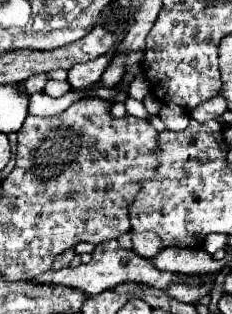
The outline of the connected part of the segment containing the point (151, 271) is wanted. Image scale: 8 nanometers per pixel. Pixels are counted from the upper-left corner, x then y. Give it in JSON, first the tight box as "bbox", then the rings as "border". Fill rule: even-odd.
{"bbox":[31,239,207,297],"border":[[[111,239],[111,241],[105,241],[105,243],[99,243],[93,251],[93,259],[87,263],[87,265],[79,265],[79,267],[65,267],[61,271],[47,271],[47,273],[41,273],[39,277],[31,279],[31,281],[37,281],[37,283],[43,283],[43,285],[65,285],[65,287],[75,287],[75,289],[81,289],[85,293],[85,297],[95,297],[99,295],[101,291],[105,289],[111,289],[113,285],[119,285],[119,283],[127,283],[127,281],[133,281],[133,283],[147,283],[151,287],[159,287],[159,289],[169,289],[171,285],[203,285],[207,283],[205,277],[197,277],[197,275],[181,275],[181,273],[167,273],[167,271],[159,271],[151,261],[139,257],[135,251],[125,251],[119,247],[119,241],[117,239]]]}

